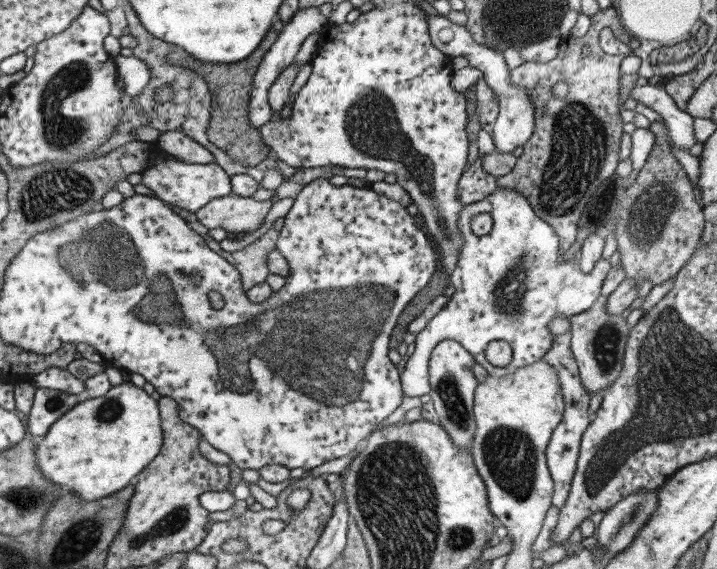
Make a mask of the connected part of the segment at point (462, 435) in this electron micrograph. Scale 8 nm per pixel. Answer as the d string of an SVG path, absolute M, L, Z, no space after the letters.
M446 339L439 342L431 352L429 360L429 383L431 390L429 397L436 411L435 421L442 425L448 435L452 437L454 445L470 448L476 422L474 420L474 390L478 380L474 376L474 357L455 340Z

